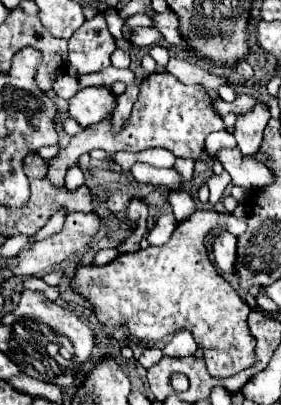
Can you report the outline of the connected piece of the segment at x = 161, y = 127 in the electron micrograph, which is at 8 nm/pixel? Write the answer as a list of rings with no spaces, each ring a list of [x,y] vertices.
[[[150,74],[142,86],[140,86],[140,96],[132,108],[132,114],[128,122],[114,132],[110,126],[112,112],[100,120],[98,124],[92,124],[90,128],[84,128],[76,136],[72,136],[72,142],[68,148],[62,148],[58,158],[50,162],[48,176],[52,184],[64,186],[64,176],[68,166],[78,162],[78,156],[84,152],[92,152],[94,148],[104,148],[106,152],[118,152],[118,150],[128,150],[128,152],[140,152],[146,148],[166,148],[178,158],[200,158],[204,140],[210,132],[214,130],[224,130],[224,122],[218,116],[218,112],[212,108],[212,102],[220,98],[218,90],[208,90],[200,84],[186,86],[180,80],[176,80],[172,74]]]

